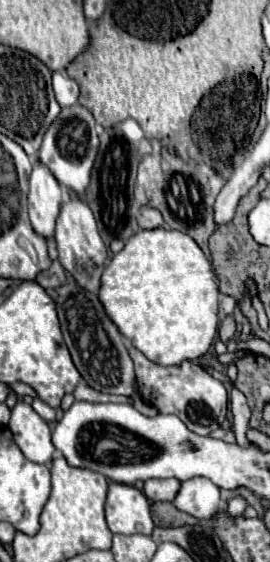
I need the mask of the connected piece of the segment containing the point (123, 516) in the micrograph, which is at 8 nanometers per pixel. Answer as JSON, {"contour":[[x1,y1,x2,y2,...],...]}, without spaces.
{"contour":[[110,483,106,499,106,521,112,533,122,535,150,535,154,521,150,517,150,505,142,491,132,485]]}

